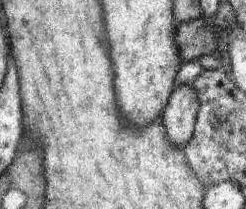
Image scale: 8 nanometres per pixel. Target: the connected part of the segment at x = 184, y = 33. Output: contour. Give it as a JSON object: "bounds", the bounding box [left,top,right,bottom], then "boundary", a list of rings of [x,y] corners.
{"bounds":[175,16,217,62],"boundary":[[[201,16],[187,23],[179,23],[176,28],[175,41],[183,62],[198,60],[201,55],[205,54],[207,47],[214,49],[217,46],[214,21]]]}

